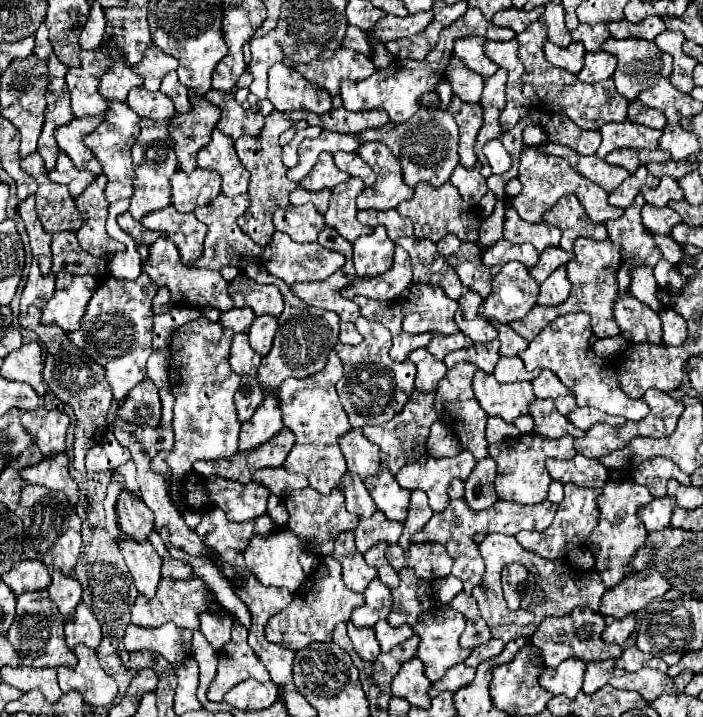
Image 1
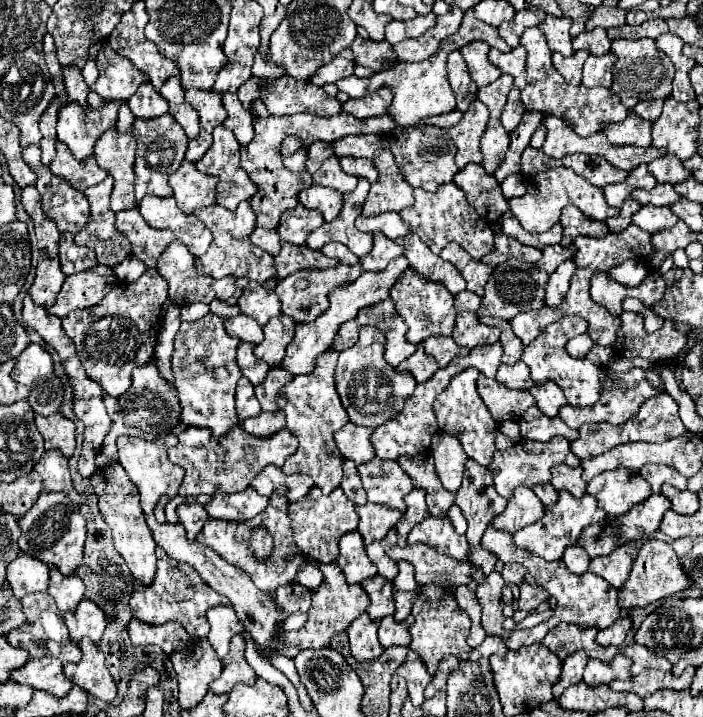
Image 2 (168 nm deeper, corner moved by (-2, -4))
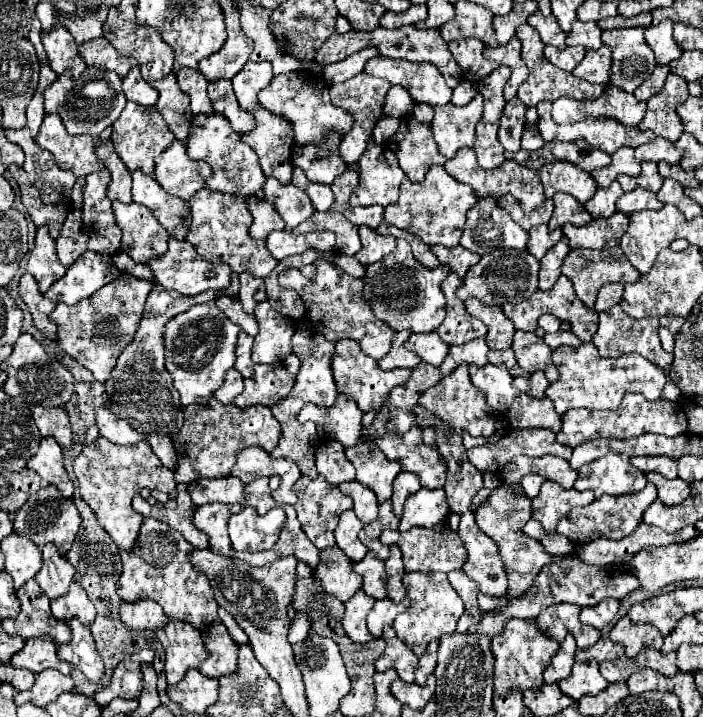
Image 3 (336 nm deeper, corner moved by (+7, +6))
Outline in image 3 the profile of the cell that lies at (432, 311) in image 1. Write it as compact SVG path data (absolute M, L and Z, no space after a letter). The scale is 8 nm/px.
M396 239L396 249L380 259L376 265L366 267L364 281L364 299L372 307L376 319L384 321L394 331L414 331L414 333L428 333L436 331L438 325L444 321L444 293L440 289L442 279L450 273L448 265L438 265L436 269L428 269L420 265L410 251L408 241Z

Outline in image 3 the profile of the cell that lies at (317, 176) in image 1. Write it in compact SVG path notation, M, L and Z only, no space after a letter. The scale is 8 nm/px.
M328 133L320 143L302 145L300 153L292 153L292 165L300 167L310 181L332 185L332 181L348 169L338 151L340 141L342 137L338 133Z

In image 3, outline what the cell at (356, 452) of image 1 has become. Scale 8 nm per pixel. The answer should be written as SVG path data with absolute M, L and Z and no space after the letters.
M338 397L332 407L308 403L298 413L300 423L312 421L318 429L318 435L322 433L326 439L336 439L344 447L352 447L358 443L362 435L360 419L362 411L348 397Z

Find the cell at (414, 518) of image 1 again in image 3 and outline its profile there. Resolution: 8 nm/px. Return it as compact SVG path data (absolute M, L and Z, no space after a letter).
M402 471L396 481L394 481L394 495L392 495L392 503L394 503L394 515L402 517L402 509L404 509L404 501L408 499L408 495L416 493L420 489L420 481L414 473L406 473Z

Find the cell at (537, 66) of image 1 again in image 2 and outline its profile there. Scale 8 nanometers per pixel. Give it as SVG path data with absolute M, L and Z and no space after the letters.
M529 27L521 35L521 45L527 49L527 85L521 91L521 101L525 109L533 109L543 113L545 117L555 115L571 123L573 131L577 135L593 135L597 131L603 131L605 125L609 123L619 123L625 121L625 107L613 95L611 89L607 87L583 87L583 85L569 85L553 67L551 63L551 51L547 47L547 39L539 27Z

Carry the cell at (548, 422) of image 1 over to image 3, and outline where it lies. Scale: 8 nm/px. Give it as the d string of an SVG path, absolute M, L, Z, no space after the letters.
M520 393L512 405L506 411L506 419L512 429L524 429L524 427L546 427L554 433L560 431L562 421L554 411L552 401L548 397L534 399L524 393Z

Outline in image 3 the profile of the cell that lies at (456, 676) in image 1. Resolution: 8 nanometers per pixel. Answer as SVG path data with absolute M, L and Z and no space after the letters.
M430 641L428 649L426 649L426 653L420 657L418 669L416 669L416 673L414 673L416 683L424 685L426 677L428 677L430 673L434 673L434 669L436 669L436 651L438 651L438 641Z

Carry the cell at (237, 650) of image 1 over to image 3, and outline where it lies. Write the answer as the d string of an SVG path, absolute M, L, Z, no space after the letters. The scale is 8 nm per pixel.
M220 621L210 625L208 633L204 635L204 643L208 649L208 659L200 663L200 673L214 679L230 675L238 665L238 645Z

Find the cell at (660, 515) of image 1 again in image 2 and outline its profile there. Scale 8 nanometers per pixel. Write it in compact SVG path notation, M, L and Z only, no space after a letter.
M651 495L651 497L645 499L643 503L635 505L629 513L621 515L619 519L605 517L601 523L587 527L587 529L581 533L579 545L581 545L591 557L597 557L597 555L609 555L619 543L623 543L623 539L635 541L635 539L647 539L649 535L653 535L653 533L659 529L665 511L669 511L669 509L671 509L671 503L669 503L669 499L665 499L665 495Z

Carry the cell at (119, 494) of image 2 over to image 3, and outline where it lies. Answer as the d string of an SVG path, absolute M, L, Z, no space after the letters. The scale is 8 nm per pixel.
M98 437L74 459L74 473L80 483L80 497L90 505L98 523L110 533L120 549L134 547L142 525L142 515L132 509L132 497L140 495L142 489L152 489L152 479L170 479L170 491L176 489L174 471L160 465L160 459L152 453L152 447L146 441L138 441L134 445L114 445L108 439Z

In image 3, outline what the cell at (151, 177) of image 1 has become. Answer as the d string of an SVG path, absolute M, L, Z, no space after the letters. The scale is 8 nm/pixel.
M128 101L126 109L122 111L122 115L118 117L118 121L114 121L112 125L112 143L116 153L120 155L120 159L126 163L126 167L130 171L144 171L146 175L154 175L154 159L174 141L172 131L168 129L166 121L162 119L162 115L154 109L154 107L144 107L144 105L136 105L134 101Z

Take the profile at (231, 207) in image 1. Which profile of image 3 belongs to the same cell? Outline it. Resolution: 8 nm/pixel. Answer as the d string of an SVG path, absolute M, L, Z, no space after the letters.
M200 189L196 197L190 199L192 225L186 241L196 247L196 251L212 263L226 263L234 273L254 273L256 277L266 277L278 263L268 253L264 239L252 239L248 229L252 225L252 215L244 197L216 193L212 189Z

